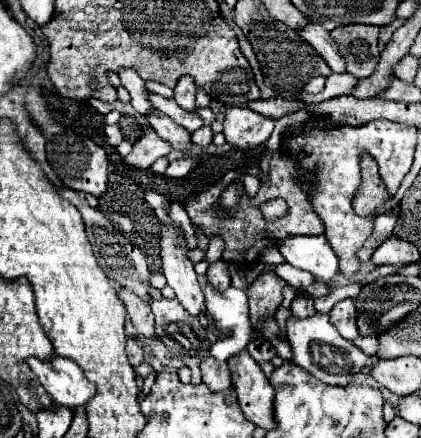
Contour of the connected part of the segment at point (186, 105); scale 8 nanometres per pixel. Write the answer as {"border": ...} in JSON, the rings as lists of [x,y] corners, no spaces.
{"border":[[[183,75],[175,87],[173,99],[185,109],[185,111],[195,111],[195,83],[193,77]]]}

